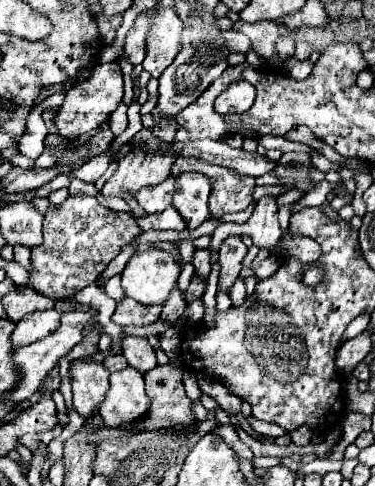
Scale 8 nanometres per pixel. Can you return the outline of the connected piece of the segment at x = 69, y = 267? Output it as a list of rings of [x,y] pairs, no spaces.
[[[77,193],[69,195],[61,205],[49,205],[43,221],[43,245],[31,249],[33,271],[29,271],[29,287],[37,293],[63,301],[79,289],[95,283],[109,261],[119,255],[121,247],[141,233],[137,221],[129,213],[105,209],[95,197]]]

